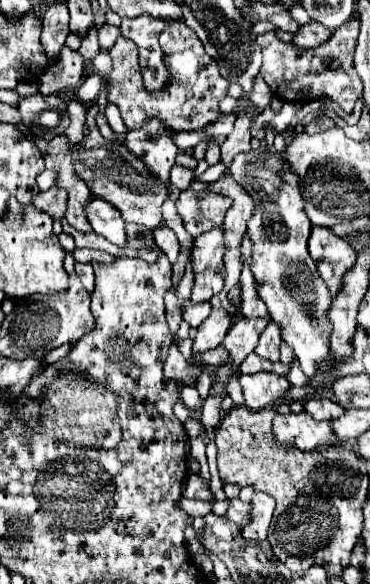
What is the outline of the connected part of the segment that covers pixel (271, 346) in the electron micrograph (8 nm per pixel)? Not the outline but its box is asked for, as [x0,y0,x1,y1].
[256,322,282,362]

